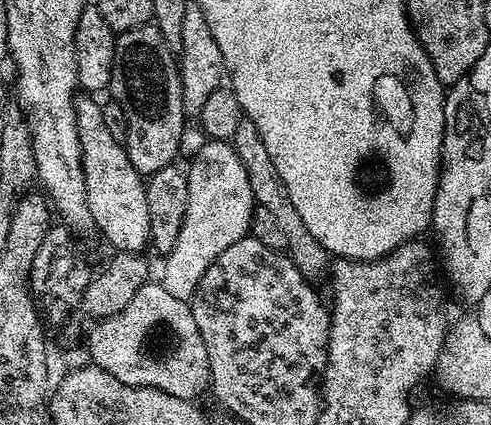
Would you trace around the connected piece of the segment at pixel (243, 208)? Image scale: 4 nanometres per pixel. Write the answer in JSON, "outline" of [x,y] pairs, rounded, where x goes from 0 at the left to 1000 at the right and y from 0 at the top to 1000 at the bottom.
{"outline":[[[420,329],[405,348],[403,365],[389,376],[379,400],[383,424],[383,489],[375,489],[375,527],[367,527],[367,555],[358,555],[358,574],[350,574],[350,593],[336,600],[326,661],[334,687],[358,696],[358,706],[385,711],[407,668],[407,649],[424,640],[432,612],[456,593],[456,584],[473,584],[481,565],[503,558],[509,546],[509,520],[521,492],[513,461],[513,433],[505,433],[505,405],[497,405],[497,386],[489,386],[489,367],[481,367],[475,341],[460,329]]]}

